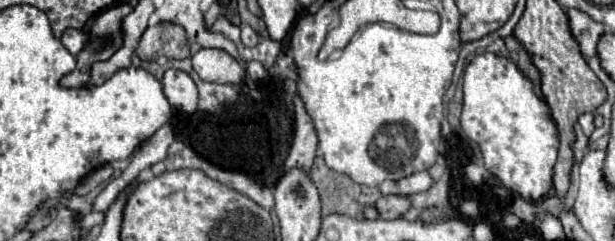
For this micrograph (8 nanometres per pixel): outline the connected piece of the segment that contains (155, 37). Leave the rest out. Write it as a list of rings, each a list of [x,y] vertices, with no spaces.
[[[157,23],[153,27],[147,27],[139,39],[137,55],[141,59],[189,57],[189,43],[185,37],[185,29],[177,27],[175,23]]]

